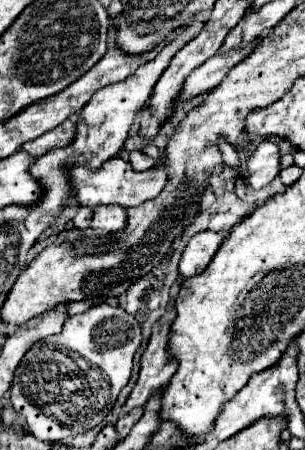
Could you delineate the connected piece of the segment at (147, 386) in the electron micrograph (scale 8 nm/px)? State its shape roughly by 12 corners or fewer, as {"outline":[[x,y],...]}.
{"outline":[[176,310],[154,324],[138,382],[122,412],[144,406],[174,376],[166,352]]}

